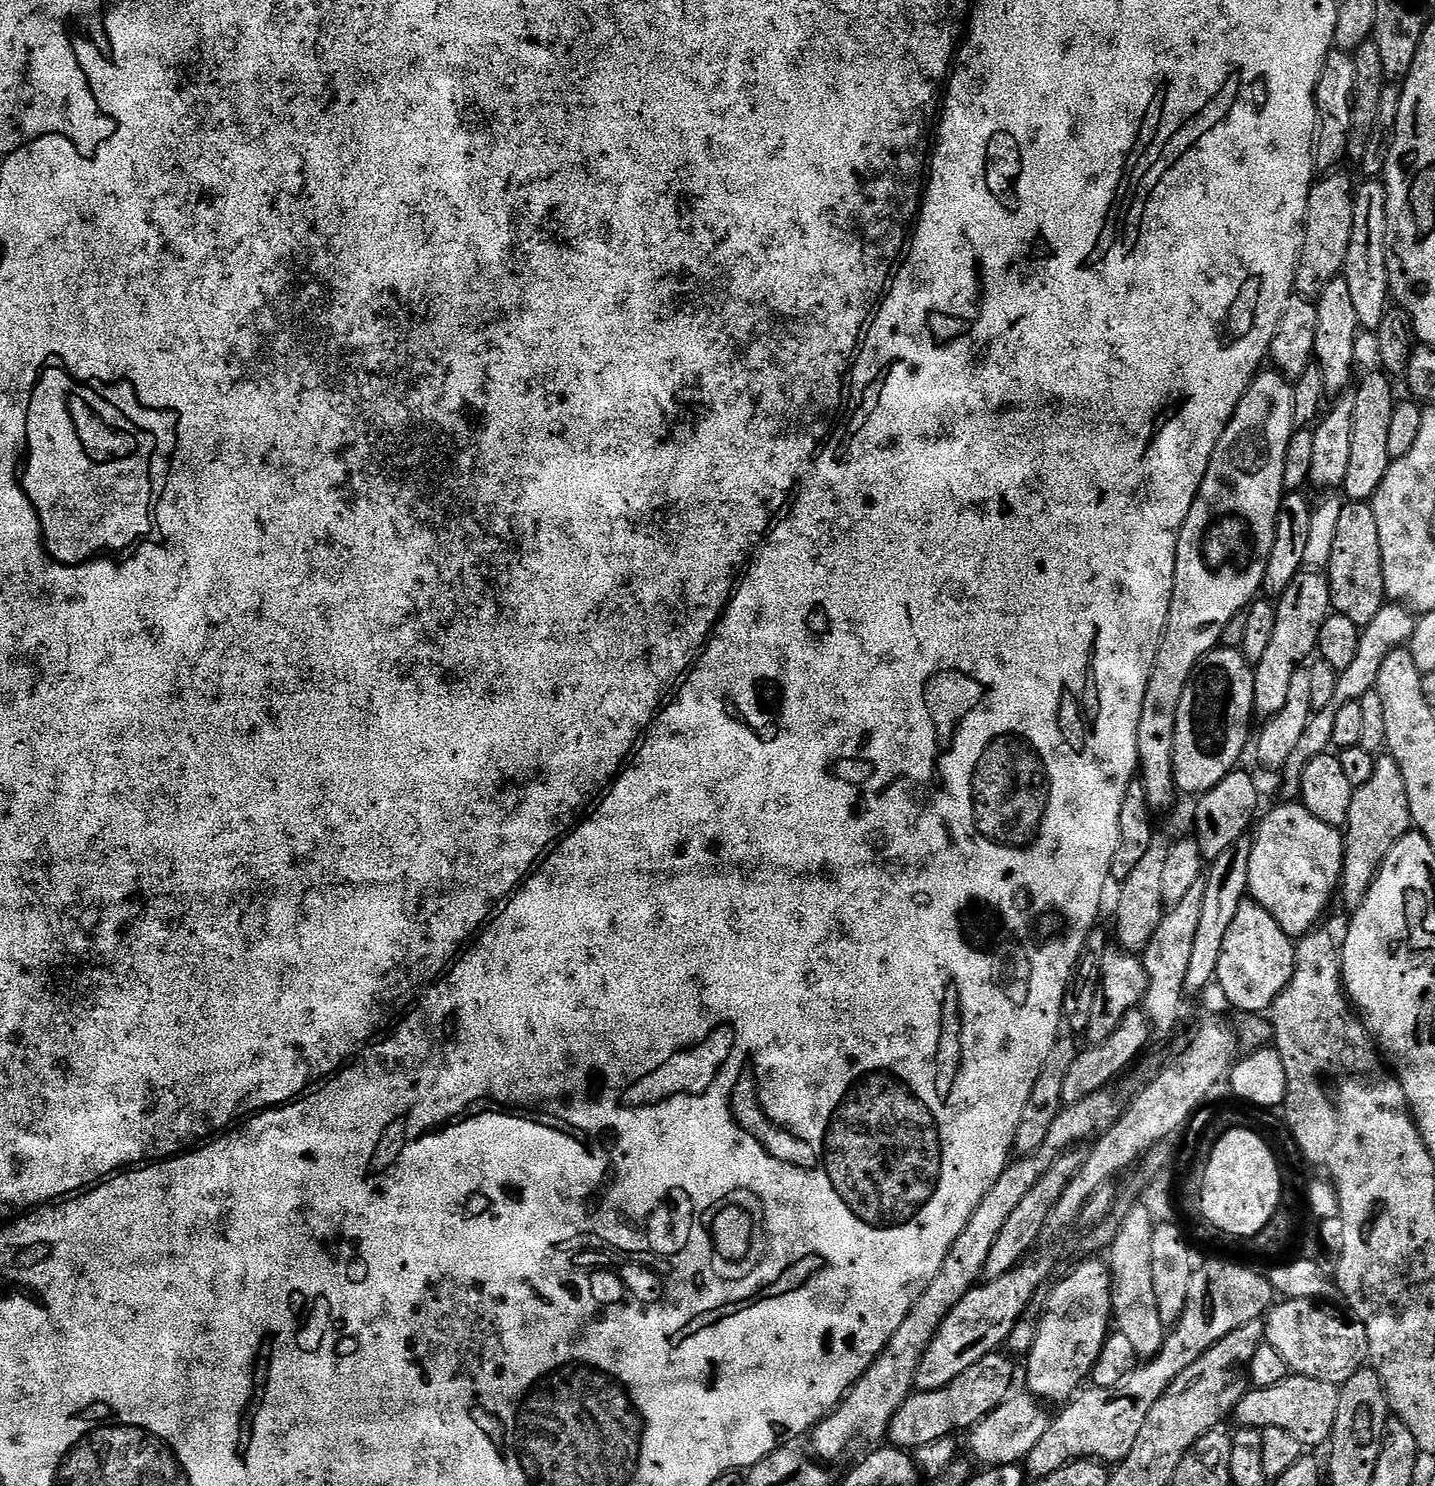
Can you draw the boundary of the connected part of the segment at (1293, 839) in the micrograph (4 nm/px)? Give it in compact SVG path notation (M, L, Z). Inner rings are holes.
M1284 802L1273 812L1268 812L1255 825L1254 835L1251 837L1250 850L1250 878L1248 892L1255 900L1282 926L1282 930L1293 938L1308 935L1317 927L1316 924L1324 916L1332 896L1337 895L1340 886L1340 875L1344 869L1344 838L1339 828L1331 828L1326 822L1314 818L1310 810L1306 810L1303 803Z

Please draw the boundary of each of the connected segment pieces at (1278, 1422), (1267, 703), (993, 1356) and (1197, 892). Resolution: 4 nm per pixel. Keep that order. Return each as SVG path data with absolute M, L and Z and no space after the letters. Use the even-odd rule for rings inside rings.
M1290 1374L1278 1386L1252 1388L1238 1402L1234 1413L1235 1423L1241 1428L1277 1428L1294 1434L1305 1449L1316 1450L1319 1444L1327 1445L1332 1439L1334 1418L1338 1418L1340 1390L1330 1382L1318 1382L1314 1378Z
M1302 570L1290 582L1290 586L1279 596L1276 604L1278 622L1274 625L1274 634L1270 637L1270 646L1262 654L1262 662L1258 662L1252 670L1254 674L1254 706L1255 715L1267 718L1280 713L1286 707L1286 693L1290 690L1290 681L1299 668L1305 667L1308 655L1317 651L1318 634L1322 634L1322 622L1332 612L1332 599L1327 575L1320 570Z
M997 1350L982 1358L982 1362L974 1362L970 1370L958 1374L958 1378L954 1378L954 1382L945 1388L929 1392L913 1391L898 1408L898 1414L894 1414L888 1427L887 1439L897 1448L915 1450L947 1436L955 1437L956 1432L963 1433L975 1428L978 1422L986 1419L999 1404L1007 1400L1013 1391L1012 1379L1016 1376L1016 1368L1012 1365L1013 1357L1004 1354Z
M1201 878L1178 903L1165 911L1154 938L1144 948L1142 959L1148 975L1148 989L1144 995L1143 1010L1153 1033L1168 1036L1180 1020L1180 1007L1184 1004L1186 993L1186 973L1190 967L1190 957L1198 922L1202 919L1202 897L1206 894L1207 879Z

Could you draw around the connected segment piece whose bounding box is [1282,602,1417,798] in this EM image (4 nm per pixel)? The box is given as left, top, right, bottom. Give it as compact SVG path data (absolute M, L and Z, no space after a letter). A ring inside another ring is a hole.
M1395 602L1385 603L1378 614L1374 614L1371 622L1363 625L1358 642L1358 655L1354 657L1354 663L1346 670L1342 670L1336 677L1336 693L1332 699L1332 704L1319 709L1313 715L1312 721L1302 730L1302 738L1298 738L1298 746L1294 746L1294 754L1284 763L1282 775L1284 775L1285 797L1296 798L1300 795L1300 783L1302 774L1306 770L1308 763L1314 758L1325 755L1333 747L1334 738L1334 714L1337 708L1342 707L1351 700L1360 700L1362 694L1373 691L1378 682L1378 670L1382 670L1382 662L1386 662L1386 654L1390 654L1395 648L1402 648L1407 645L1414 634L1414 626L1417 617L1411 608Z

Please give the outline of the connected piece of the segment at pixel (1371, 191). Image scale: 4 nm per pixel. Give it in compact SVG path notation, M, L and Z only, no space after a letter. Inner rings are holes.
M1368 178L1365 184L1355 189L1354 198L1354 230L1350 234L1350 250L1346 250L1346 262L1342 279L1350 286L1350 295L1354 302L1354 311L1358 314L1361 329L1368 334L1375 333L1382 322L1385 312L1390 307L1390 293L1388 291L1388 271L1386 270L1386 190L1383 183L1376 178Z

